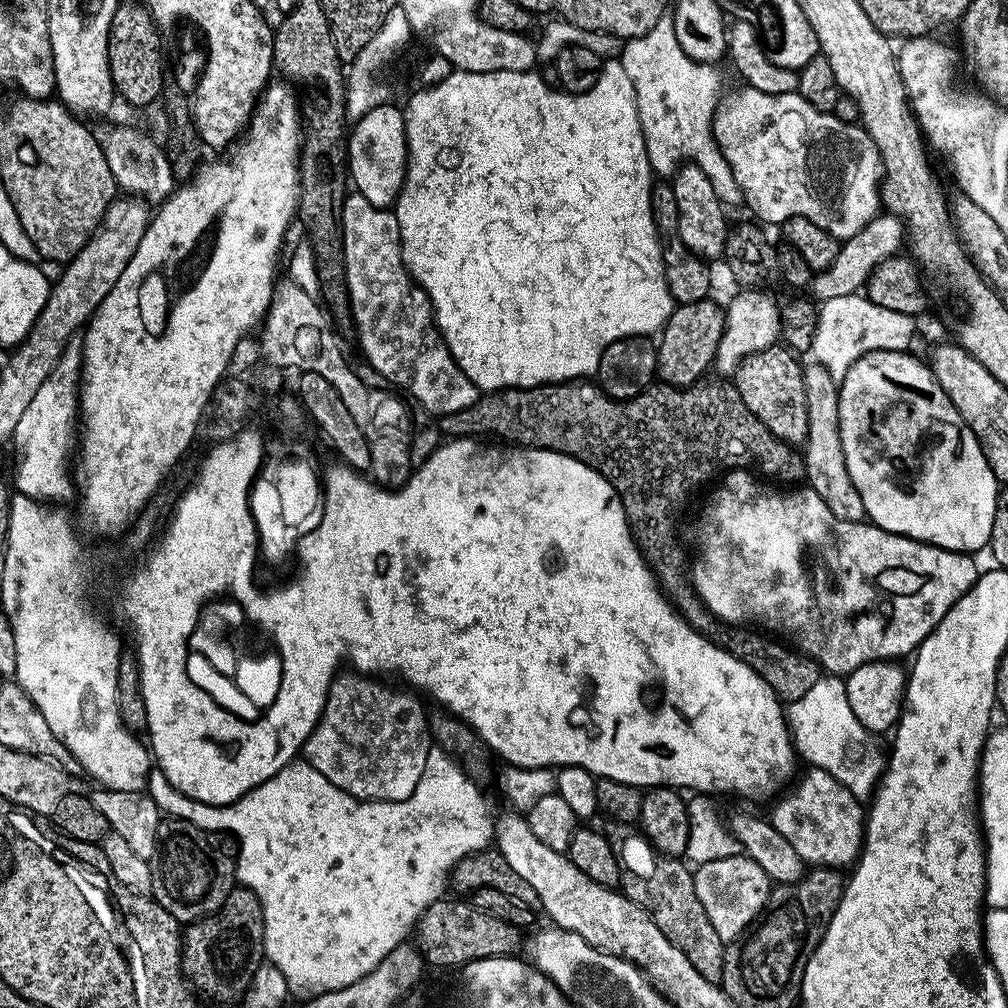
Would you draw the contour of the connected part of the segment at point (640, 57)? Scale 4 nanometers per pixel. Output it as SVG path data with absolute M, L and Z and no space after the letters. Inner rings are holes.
M671 15L654 22L654 30L627 41L620 65L634 82L638 118L653 173L671 178L681 164L697 164L714 185L714 194L726 206L741 203L740 187L712 133L712 119L720 105L720 72L716 64L699 64L682 50Z

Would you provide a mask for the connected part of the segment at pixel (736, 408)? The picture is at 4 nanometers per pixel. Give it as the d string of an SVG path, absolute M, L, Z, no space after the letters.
M716 380L710 381L709 384L704 383L697 382L689 388L653 386L647 392L635 396L633 400L610 398L592 382L540 384L537 388L503 388L481 395L466 410L440 416L438 428L448 438L484 438L487 437L484 435L488 431L497 432L501 441L525 448L565 452L567 456L578 458L586 466L598 470L598 474L602 474L614 486L620 501L624 503L632 535L636 537L649 568L655 572L661 589L672 601L676 611L697 630L725 646L730 646L730 651L739 660L749 664L776 691L777 696L784 698L789 694L791 701L797 700L802 698L802 694L806 694L806 690L814 687L814 682L820 680L820 665L791 647L783 648L780 644L763 640L760 637L763 635L756 630L752 630L748 640L744 640L742 633L734 632L738 630L729 630L717 620L712 611L700 601L695 586L690 582L690 568L686 563L686 556L684 560L684 548L676 537L676 524L671 520L671 516L672 511L715 472L751 470L773 481L800 482L805 479L804 458L793 445L778 439L757 416L746 410L746 402L742 402L735 383L719 384Z

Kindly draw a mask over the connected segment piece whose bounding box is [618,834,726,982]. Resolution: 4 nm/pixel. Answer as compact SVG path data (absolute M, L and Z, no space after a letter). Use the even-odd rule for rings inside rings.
M635 835L618 844L624 895L641 904L652 915L662 934L688 955L694 970L698 970L702 978L719 982L724 969L726 941L718 938L718 930L714 930L710 918L706 918L706 910L702 910L702 902L698 902L693 869L683 859L661 856L643 835Z

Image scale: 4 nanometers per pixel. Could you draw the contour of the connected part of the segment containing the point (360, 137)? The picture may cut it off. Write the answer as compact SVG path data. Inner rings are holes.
M389 102L374 106L374 110L362 114L362 118L351 125L346 136L346 172L351 187L379 208L395 205L408 169L406 122L403 111L395 108L394 104Z

